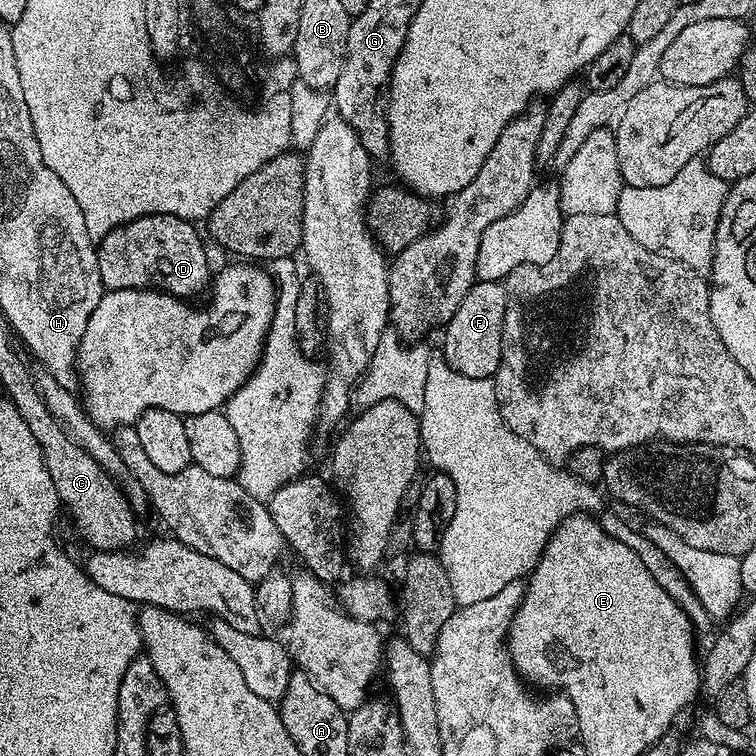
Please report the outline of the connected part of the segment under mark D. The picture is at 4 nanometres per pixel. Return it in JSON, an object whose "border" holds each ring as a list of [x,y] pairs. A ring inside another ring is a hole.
{"border":[[[150,214],[149,216],[139,216],[134,218],[129,224],[119,224],[110,234],[106,234],[101,238],[96,244],[96,257],[98,258],[98,270],[100,271],[100,277],[104,283],[105,289],[107,291],[113,292],[114,290],[130,290],[131,288],[150,288],[153,290],[159,290],[161,292],[167,292],[169,296],[179,296],[181,298],[193,298],[200,291],[207,289],[210,284],[210,272],[208,276],[208,252],[204,249],[204,244],[206,245],[205,237],[202,235],[195,223],[191,220],[183,220],[178,218],[174,214]]]}

